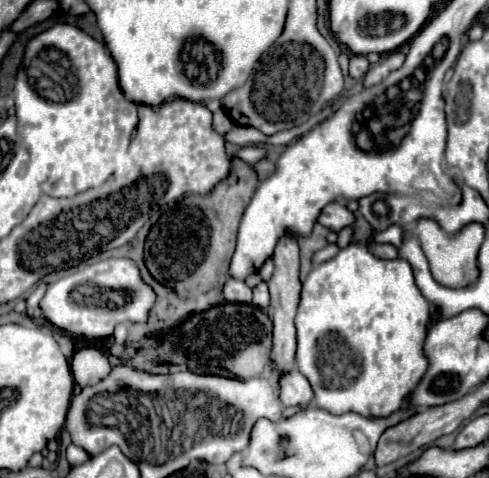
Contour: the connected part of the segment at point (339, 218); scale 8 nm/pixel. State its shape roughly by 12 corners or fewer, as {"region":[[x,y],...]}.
{"region":[[332,202],[318,222],[340,232],[352,226],[354,214],[342,202]]}

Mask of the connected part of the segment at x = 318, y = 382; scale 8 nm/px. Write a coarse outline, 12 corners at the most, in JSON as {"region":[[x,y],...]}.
{"region":[[350,244],[302,284],[298,370],[332,414],[416,388],[412,266]]}

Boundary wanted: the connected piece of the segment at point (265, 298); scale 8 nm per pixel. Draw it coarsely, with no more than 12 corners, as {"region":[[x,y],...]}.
{"region":[[262,281],[254,288],[256,306],[262,310],[270,304],[270,294],[267,284]]}

